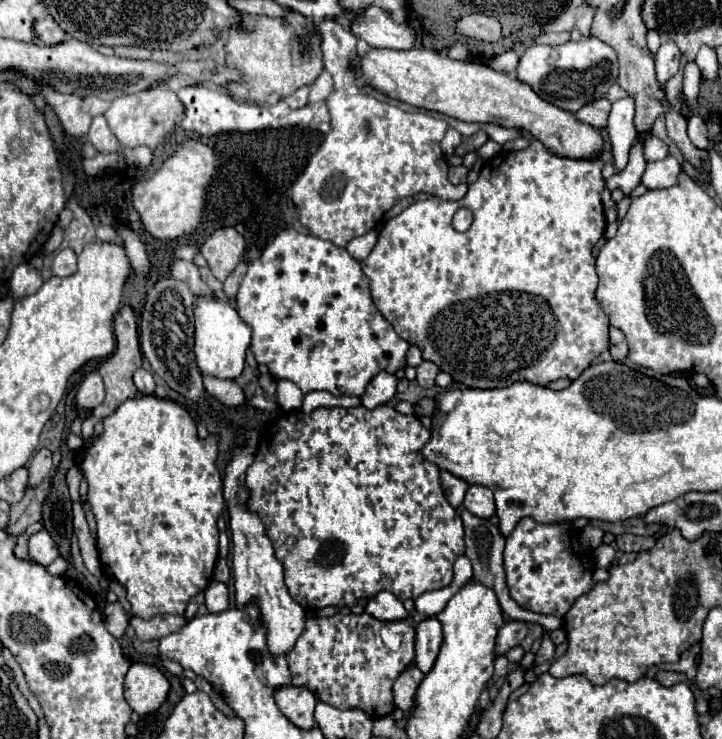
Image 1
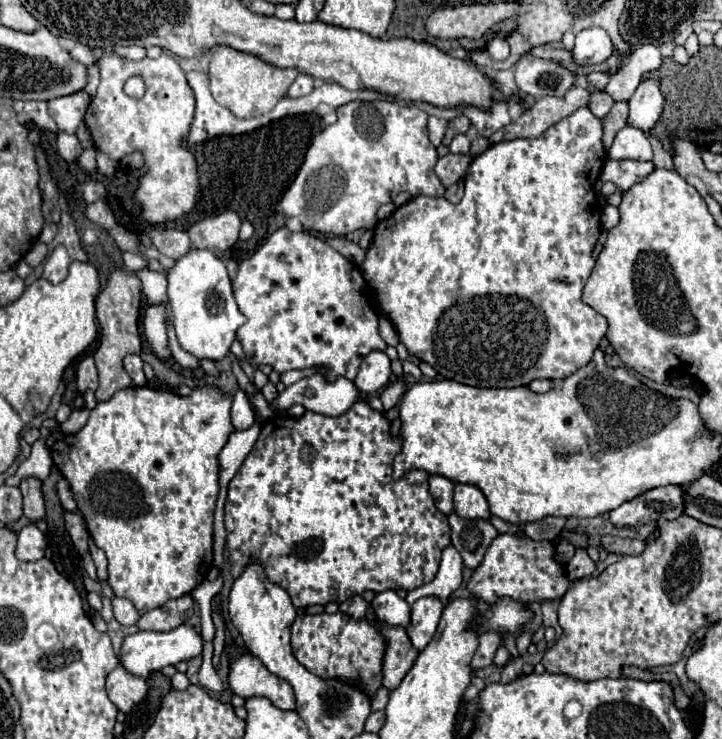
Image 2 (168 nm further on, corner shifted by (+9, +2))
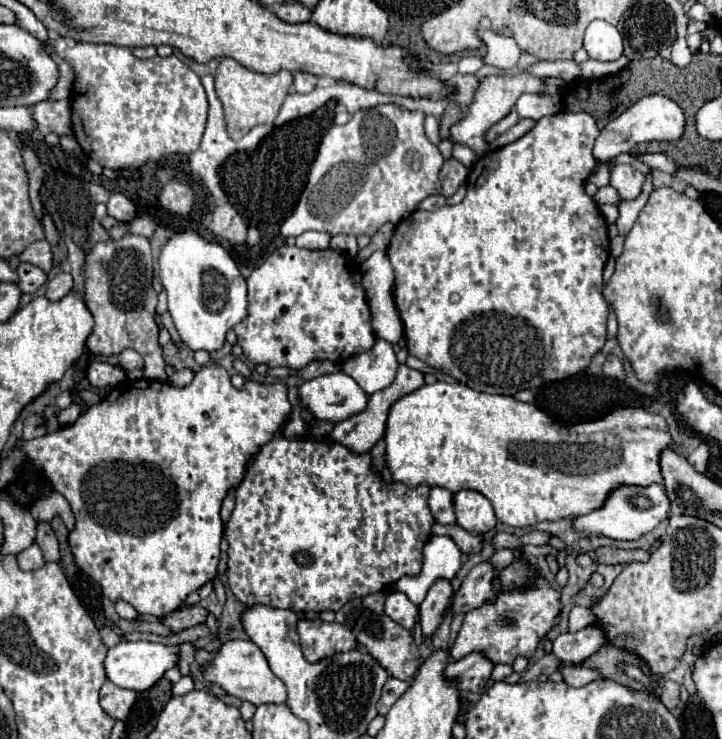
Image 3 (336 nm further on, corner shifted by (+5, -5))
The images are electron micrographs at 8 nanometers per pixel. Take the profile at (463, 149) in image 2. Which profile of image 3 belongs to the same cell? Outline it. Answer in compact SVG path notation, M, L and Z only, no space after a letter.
M459 143L453 145L453 157L455 157L457 161L461 161L465 167L471 167L471 165L475 163L475 159L477 159L477 155L475 155L469 147L463 147L463 145L459 145Z

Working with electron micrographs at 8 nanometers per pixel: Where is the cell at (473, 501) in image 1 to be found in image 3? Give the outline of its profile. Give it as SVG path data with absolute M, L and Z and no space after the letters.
M459 491L453 495L457 525L471 535L485 535L495 529L497 517L485 495L479 491Z

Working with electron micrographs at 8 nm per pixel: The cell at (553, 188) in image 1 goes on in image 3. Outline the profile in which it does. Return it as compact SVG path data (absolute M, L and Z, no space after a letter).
M557 113L557 115L551 115L551 117L541 117L535 127L525 133L521 139L517 139L515 143L509 143L497 151L489 151L485 153L483 157L477 159L477 163L471 167L469 171L469 177L467 177L467 195L461 203L457 205L445 205L445 207L439 207L437 211L415 211L411 213L407 219L403 219L397 227L395 227L395 235L389 243L389 249L387 249L387 255L391 259L391 265L395 269L395 289L393 289L393 295L395 295L395 305L397 305L397 311L401 315L401 321L403 321L403 329L405 329L405 339L407 339L407 349L411 355L415 355L417 359L421 359L423 363L431 365L433 369L443 369L447 375L455 377L457 381L461 381L463 385L475 389L475 391L483 391L483 393L497 393L497 395L515 395L517 391L521 389L535 389L535 387L541 387L543 383L549 383L549 381L559 381L559 379L565 379L569 375L575 375L575 373L581 373L589 367L589 361L593 359L593 355L605 345L607 341L607 303L603 299L603 293L601 293L601 287L603 287L603 275L601 275L601 267L605 269L605 263L607 263L607 257L609 257L609 235L607 235L607 223L601 221L601 211L597 207L597 203L585 193L583 185L589 177L589 173L595 169L597 161L595 157L591 155L593 151L593 145L595 145L595 139L599 135L599 127L595 123L595 119L589 115L589 113Z

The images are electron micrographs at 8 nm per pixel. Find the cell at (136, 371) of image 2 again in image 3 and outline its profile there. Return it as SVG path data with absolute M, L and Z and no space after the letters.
M123 349L119 355L119 365L125 369L125 371L131 371L131 369L141 369L143 367L143 359L141 355L135 351L135 349Z

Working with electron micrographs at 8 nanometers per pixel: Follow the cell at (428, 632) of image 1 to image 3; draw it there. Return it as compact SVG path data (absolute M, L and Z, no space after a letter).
M441 577L431 585L425 601L419 605L421 629L423 629L425 637L431 637L437 631L437 627L441 625L451 595L453 595L453 587L451 587L449 579Z

